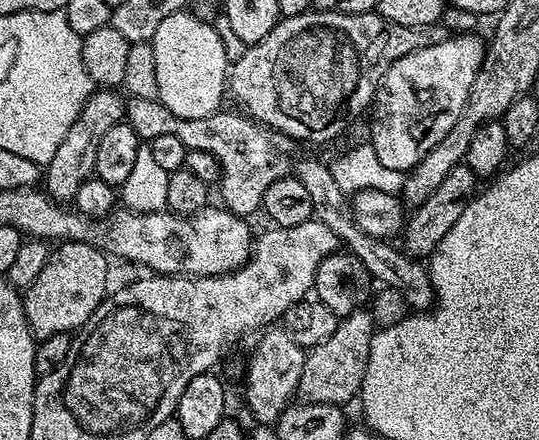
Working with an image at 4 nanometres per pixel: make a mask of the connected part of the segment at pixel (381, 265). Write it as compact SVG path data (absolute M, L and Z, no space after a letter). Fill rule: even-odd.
M312 159L309 163L302 164L300 171L298 167L298 178L310 193L313 216L330 225L330 229L334 229L334 233L340 236L343 246L351 255L358 257L362 265L366 265L366 269L377 284L397 290L413 312L416 310L416 313L424 313L433 306L432 277L429 268L421 260L405 255L399 246L391 247L393 244L389 240L375 239L362 233L362 229L358 229L355 219L352 218L349 204L346 202L344 191L338 189L332 168L327 162L319 163L318 160Z

